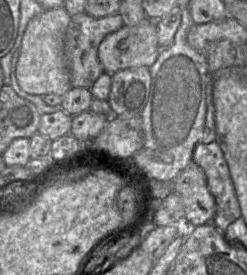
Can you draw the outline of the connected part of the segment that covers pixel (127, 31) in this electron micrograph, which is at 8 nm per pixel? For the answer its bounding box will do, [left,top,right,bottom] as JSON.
[98,17,159,75]

